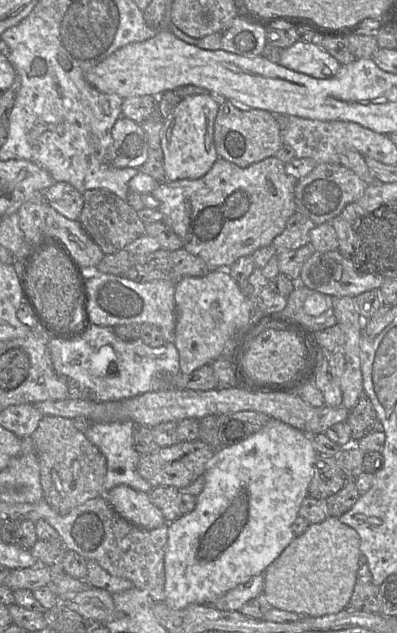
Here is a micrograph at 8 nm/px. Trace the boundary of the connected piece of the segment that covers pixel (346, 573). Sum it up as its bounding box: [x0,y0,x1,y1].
[263,517,360,617]

